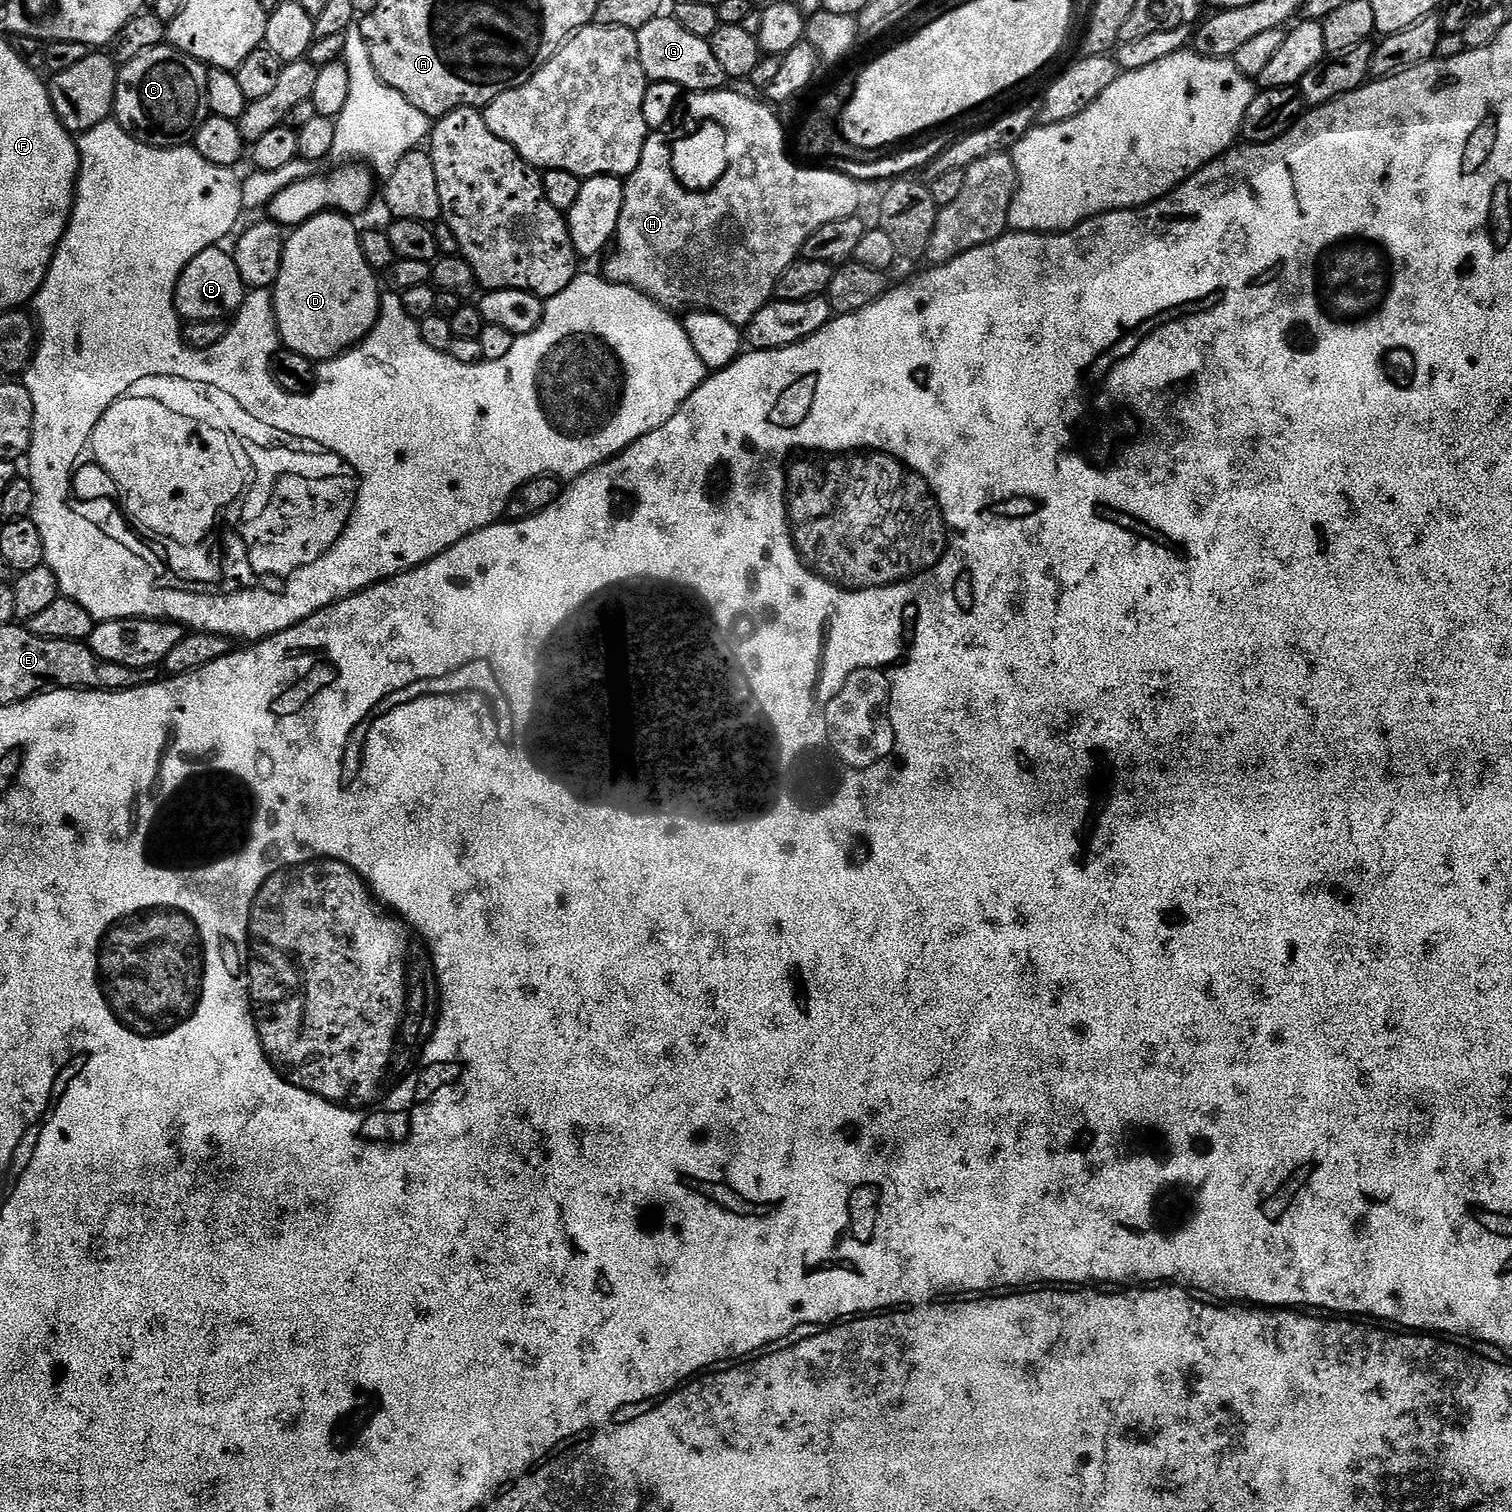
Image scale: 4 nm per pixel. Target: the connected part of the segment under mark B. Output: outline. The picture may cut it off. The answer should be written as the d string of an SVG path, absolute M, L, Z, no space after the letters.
M204 248L185 263L176 283L176 310L185 321L224 320L239 312L246 303L246 289L242 274L234 262L231 251L220 248Z

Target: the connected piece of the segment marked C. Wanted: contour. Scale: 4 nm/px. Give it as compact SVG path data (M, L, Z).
M167 42L158 45L154 50L146 50L119 69L116 77L114 119L134 139L152 148L179 148L187 145L195 137L202 121L210 115L206 98L207 77L208 68L201 60L190 58Z

